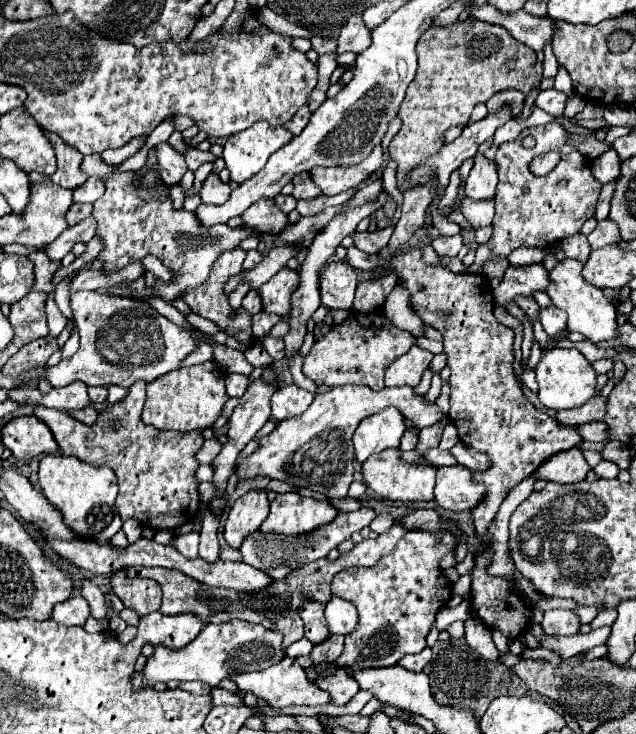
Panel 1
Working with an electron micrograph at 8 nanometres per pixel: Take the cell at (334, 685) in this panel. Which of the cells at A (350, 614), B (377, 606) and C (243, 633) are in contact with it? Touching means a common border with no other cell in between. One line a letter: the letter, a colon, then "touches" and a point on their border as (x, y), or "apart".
A: apart
B: touches (344, 671)
C: apart

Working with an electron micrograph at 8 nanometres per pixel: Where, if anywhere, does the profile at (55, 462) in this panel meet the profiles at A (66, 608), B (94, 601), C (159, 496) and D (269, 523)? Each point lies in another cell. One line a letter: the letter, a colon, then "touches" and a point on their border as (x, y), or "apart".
A: apart
B: apart
C: touches (100, 465)
D: apart

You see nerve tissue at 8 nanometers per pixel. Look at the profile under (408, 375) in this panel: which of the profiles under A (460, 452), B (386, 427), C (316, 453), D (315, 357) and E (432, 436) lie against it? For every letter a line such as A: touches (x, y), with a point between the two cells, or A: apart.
A: apart
B: apart
C: touches (400, 386)
D: touches (393, 361)
E: apart

